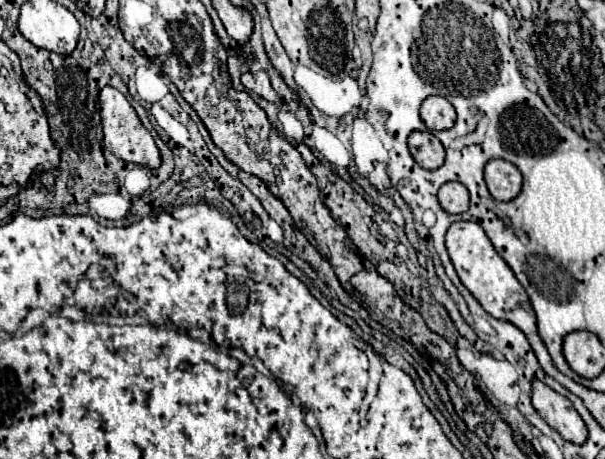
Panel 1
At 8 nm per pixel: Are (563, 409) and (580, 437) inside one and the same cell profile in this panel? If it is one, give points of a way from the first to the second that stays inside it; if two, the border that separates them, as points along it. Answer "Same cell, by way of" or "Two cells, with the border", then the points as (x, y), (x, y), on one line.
Same cell, by way of (571, 423)

